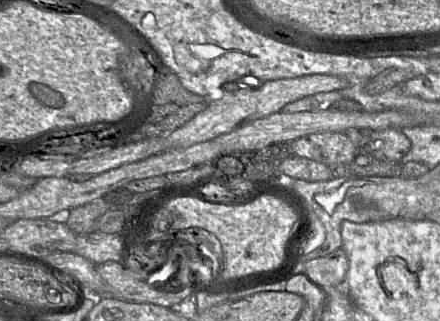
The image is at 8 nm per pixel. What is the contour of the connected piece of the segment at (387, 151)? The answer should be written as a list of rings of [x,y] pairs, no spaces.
[[[400,129],[374,131],[364,150],[371,156],[388,161],[400,161],[411,149],[411,142]]]

